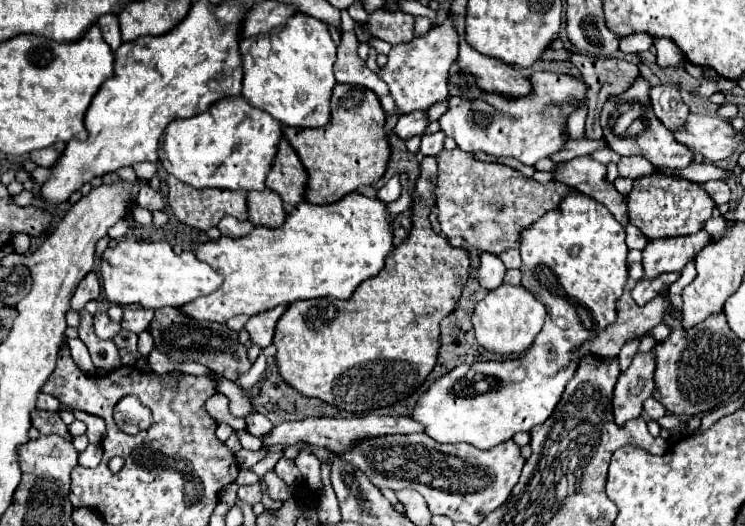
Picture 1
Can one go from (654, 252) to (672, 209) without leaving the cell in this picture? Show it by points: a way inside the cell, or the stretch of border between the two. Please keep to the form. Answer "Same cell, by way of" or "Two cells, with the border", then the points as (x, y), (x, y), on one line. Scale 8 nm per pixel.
Two cells, with the border (649, 240), (659, 240), (667, 237), (680, 237), (692, 235), (693, 233), (698, 233), (701, 229), (704, 228)

